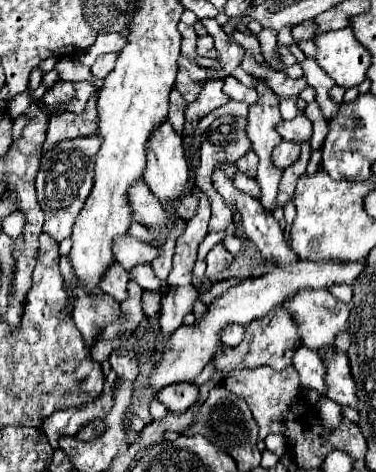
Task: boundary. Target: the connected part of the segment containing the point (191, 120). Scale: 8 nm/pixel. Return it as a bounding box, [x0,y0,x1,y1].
[184,78,230,138]

